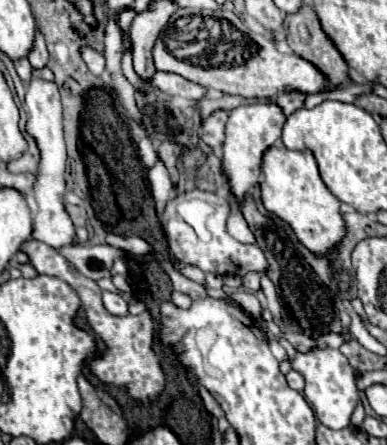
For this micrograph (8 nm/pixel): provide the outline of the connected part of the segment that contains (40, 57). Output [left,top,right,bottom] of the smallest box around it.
[28,32,48,68]

